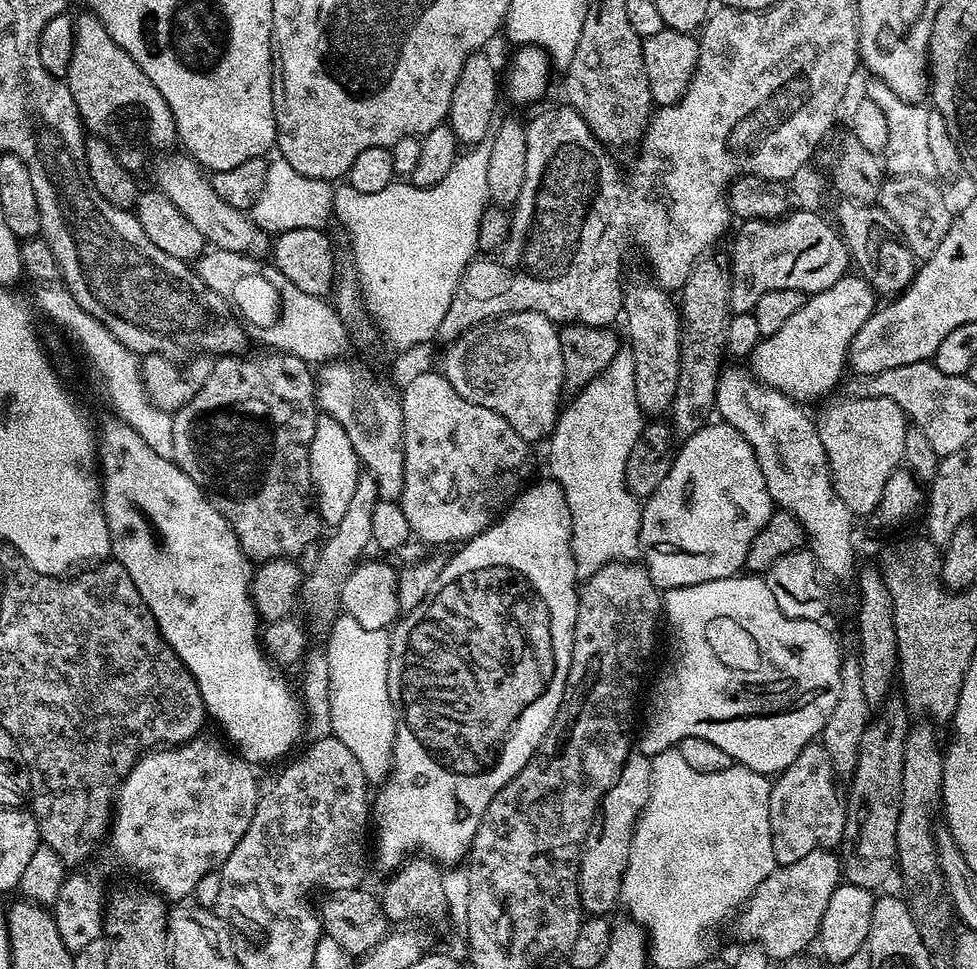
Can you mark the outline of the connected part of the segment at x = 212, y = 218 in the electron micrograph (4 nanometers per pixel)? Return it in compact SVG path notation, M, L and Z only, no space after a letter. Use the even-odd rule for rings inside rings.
M164 154L152 168L152 176L156 179L155 187L167 198L173 206L198 230L198 234L212 248L221 248L231 252L241 252L244 256L263 257L270 248L269 233L264 232L252 223L252 217L247 211L226 206L214 194L214 186L207 175L202 174L202 169L191 156L179 154Z

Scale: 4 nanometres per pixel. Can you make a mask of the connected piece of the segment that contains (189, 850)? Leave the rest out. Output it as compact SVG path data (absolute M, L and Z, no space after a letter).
M201 734L195 736L193 740L186 741L184 744L165 746L151 752L145 752L141 755L140 759L137 760L135 766L124 775L123 782L115 789L114 811L110 825L110 844L112 840L112 852L116 855L116 860L122 867L129 868L130 871L137 872L140 876L145 876L145 878L149 880L147 883L169 901L187 901L184 899L186 899L187 896L189 899L196 891L198 878L206 878L206 874L217 871L220 865L226 862L226 858L230 858L234 846L238 846L242 834L246 834L246 830L250 826L250 822L256 813L256 803L260 801L262 795L261 789L256 789L257 769L249 764L243 756L233 751L227 743L224 744L219 744L218 741L211 740L208 734Z

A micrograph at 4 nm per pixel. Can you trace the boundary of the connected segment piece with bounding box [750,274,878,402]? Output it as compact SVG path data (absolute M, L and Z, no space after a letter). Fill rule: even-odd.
M845 274L830 290L811 293L802 310L796 311L776 333L760 339L750 357L753 377L797 402L826 395L840 379L845 379L850 342L877 311L876 300L877 293L859 274Z

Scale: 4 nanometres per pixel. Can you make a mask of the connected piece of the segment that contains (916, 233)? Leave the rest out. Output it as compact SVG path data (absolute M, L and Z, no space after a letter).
M904 175L885 179L880 188L878 206L889 214L901 240L917 258L926 258L934 254L934 250L938 250L939 244L942 243L942 238L946 238L946 230L950 230L952 225L954 208L948 205L948 200L939 186L941 187L935 179Z

